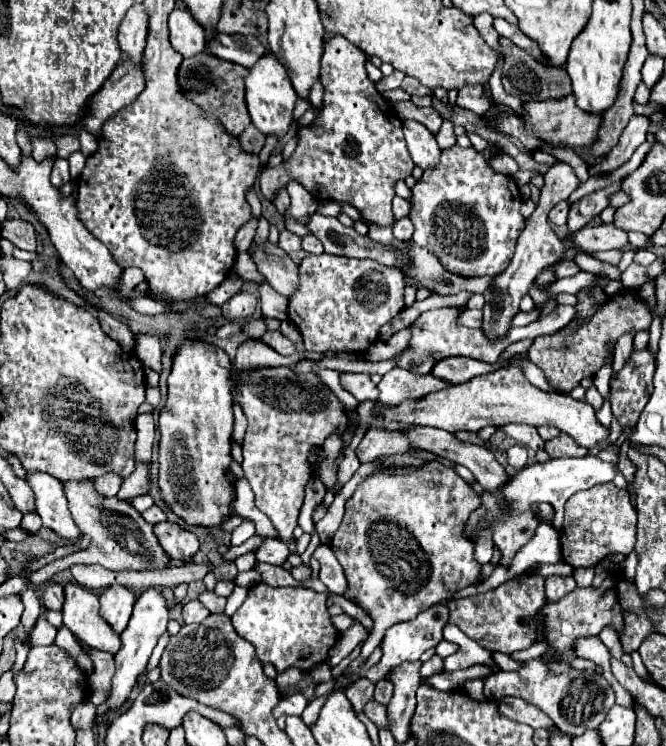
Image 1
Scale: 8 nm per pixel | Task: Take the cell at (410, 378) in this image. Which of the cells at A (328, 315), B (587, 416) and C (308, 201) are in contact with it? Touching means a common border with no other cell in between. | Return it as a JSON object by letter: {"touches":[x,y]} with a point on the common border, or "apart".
{"A":"apart","B":{"touches":[415,401]},"C":"apart"}

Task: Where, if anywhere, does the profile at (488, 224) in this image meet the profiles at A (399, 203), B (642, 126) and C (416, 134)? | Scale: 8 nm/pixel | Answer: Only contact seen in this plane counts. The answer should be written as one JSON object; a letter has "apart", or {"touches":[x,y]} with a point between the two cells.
{"A":{"touches":[409,207]},"B":"apart","C":{"touches":[436,162]}}

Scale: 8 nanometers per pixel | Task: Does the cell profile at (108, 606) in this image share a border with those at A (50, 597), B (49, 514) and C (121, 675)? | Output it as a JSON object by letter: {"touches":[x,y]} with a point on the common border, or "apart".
{"A":"apart","B":"apart","C":{"touches":[130,615]}}

